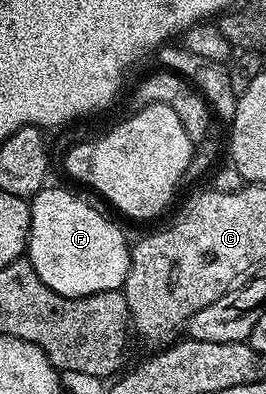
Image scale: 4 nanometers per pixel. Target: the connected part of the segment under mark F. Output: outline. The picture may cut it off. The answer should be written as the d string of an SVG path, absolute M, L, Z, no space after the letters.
M46 185L30 204L28 258L36 277L56 293L69 299L116 291L125 284L130 268L131 244L106 215L62 187Z

